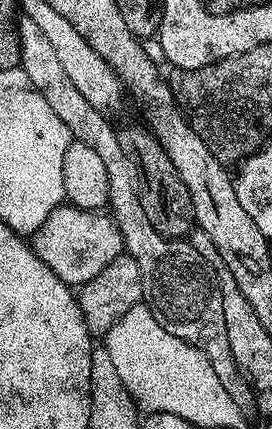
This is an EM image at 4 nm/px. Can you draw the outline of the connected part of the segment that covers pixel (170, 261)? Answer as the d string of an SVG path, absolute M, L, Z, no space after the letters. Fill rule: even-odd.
M22 17L16 23L17 42L21 46L20 69L31 80L31 84L51 104L51 112L67 124L70 135L83 144L91 144L99 156L103 156L103 165L107 170L109 185L108 213L117 223L121 233L121 245L124 253L130 254L139 264L141 277L141 293L144 305L155 316L155 320L171 336L179 336L187 344L199 348L207 360L211 360L211 368L215 368L215 376L219 376L219 384L235 400L235 404L243 412L255 402L255 391L248 380L235 368L235 356L231 356L231 343L227 341L227 323L223 320L223 296L217 287L217 280L208 264L195 252L188 241L176 238L164 238L155 232L155 228L147 220L147 212L143 212L141 192L137 169L132 160L123 152L117 139L118 131L108 117L100 114L71 84L67 72L63 72L59 59L55 57L55 48L51 48L47 36L39 32L39 28L31 19Z

